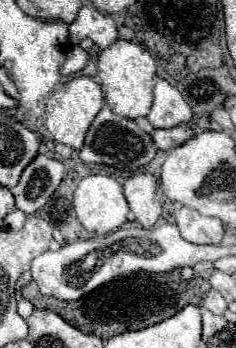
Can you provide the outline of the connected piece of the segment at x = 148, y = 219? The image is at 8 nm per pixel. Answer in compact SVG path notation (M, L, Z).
M133 174L123 184L123 194L135 220L151 228L161 216L161 200L157 198L157 178L153 174Z

